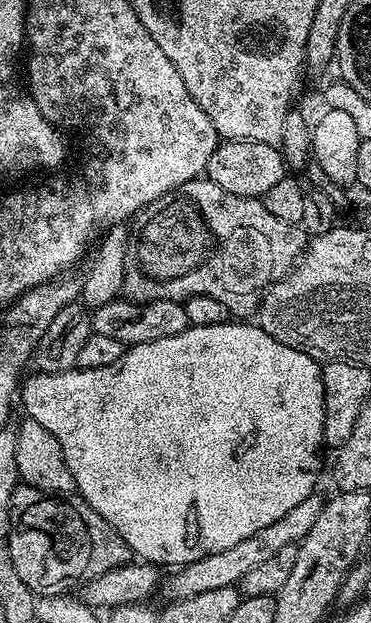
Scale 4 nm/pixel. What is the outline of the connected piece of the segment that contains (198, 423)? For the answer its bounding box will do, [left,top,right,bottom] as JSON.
[17,322,325,566]

